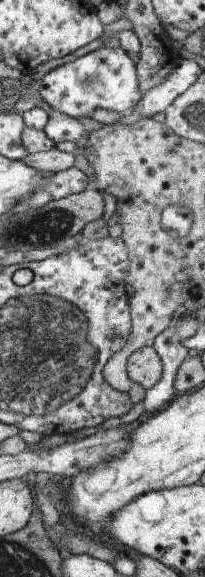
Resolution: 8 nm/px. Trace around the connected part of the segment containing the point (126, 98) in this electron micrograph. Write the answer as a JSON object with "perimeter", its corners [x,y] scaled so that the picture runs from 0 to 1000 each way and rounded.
{"perimeter":[[[493,81],[366,107],[268,118],[210,133],[190,170],[263,191],[380,206],[424,203],[459,189],[620,198],[693,173],[693,153],[673,128],[678,99],[620,92],[600,83]]]}

